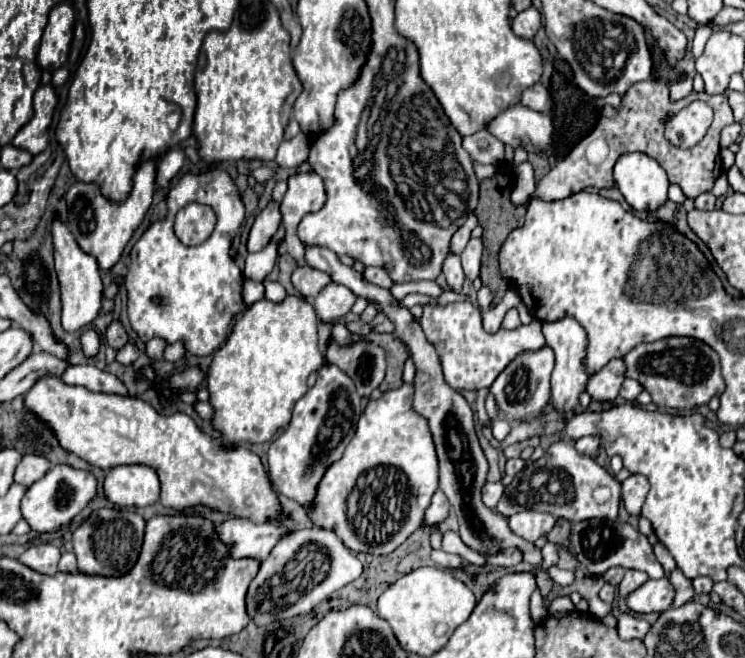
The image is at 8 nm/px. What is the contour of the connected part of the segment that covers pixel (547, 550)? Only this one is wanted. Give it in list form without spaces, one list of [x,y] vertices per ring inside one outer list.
[[[547,543],[543,549],[541,549],[541,553],[543,553],[543,567],[553,567],[555,563],[557,563],[557,551],[559,551],[559,547],[555,547],[555,543]]]

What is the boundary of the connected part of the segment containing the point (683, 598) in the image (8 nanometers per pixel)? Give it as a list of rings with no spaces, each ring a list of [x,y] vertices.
[[[677,575],[675,579],[673,579],[673,587],[675,587],[675,607],[679,607],[679,605],[683,605],[683,603],[687,603],[689,599],[693,599],[693,585],[691,585],[691,581],[687,579],[687,577],[683,577],[683,575]]]

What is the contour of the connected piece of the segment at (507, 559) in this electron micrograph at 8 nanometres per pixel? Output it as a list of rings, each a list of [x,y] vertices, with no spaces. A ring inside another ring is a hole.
[[[505,549],[499,551],[497,555],[487,555],[487,565],[489,567],[513,567],[521,561],[521,551],[519,549]]]

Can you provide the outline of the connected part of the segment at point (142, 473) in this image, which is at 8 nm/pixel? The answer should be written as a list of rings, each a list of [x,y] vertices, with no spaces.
[[[119,465],[105,473],[103,493],[121,507],[147,507],[159,499],[159,477],[147,465]]]

